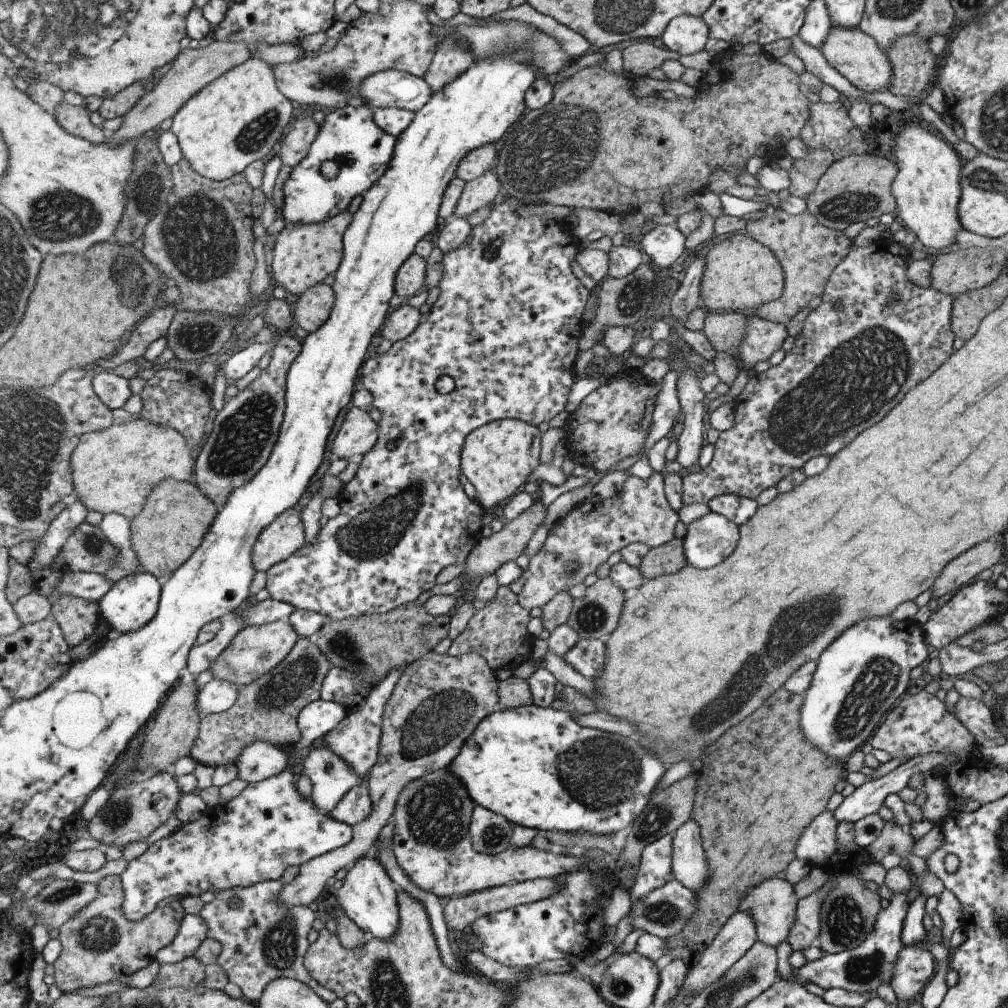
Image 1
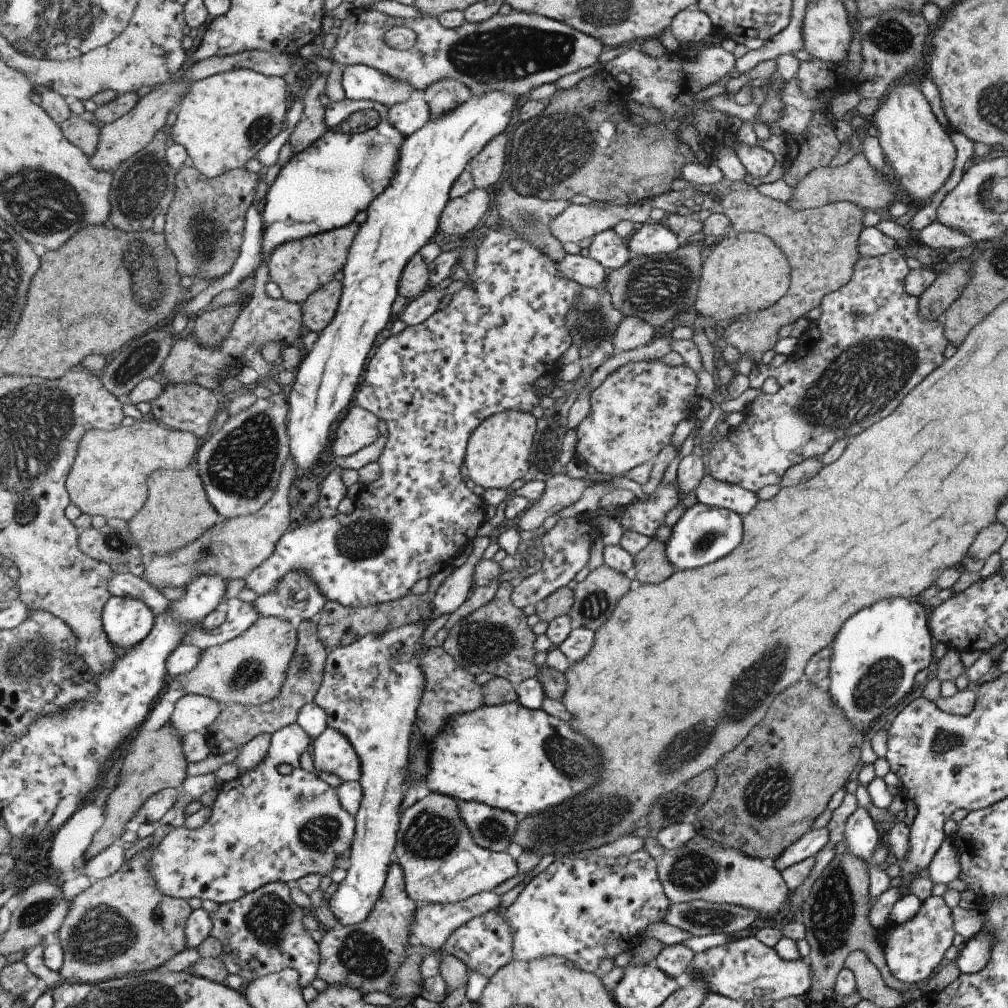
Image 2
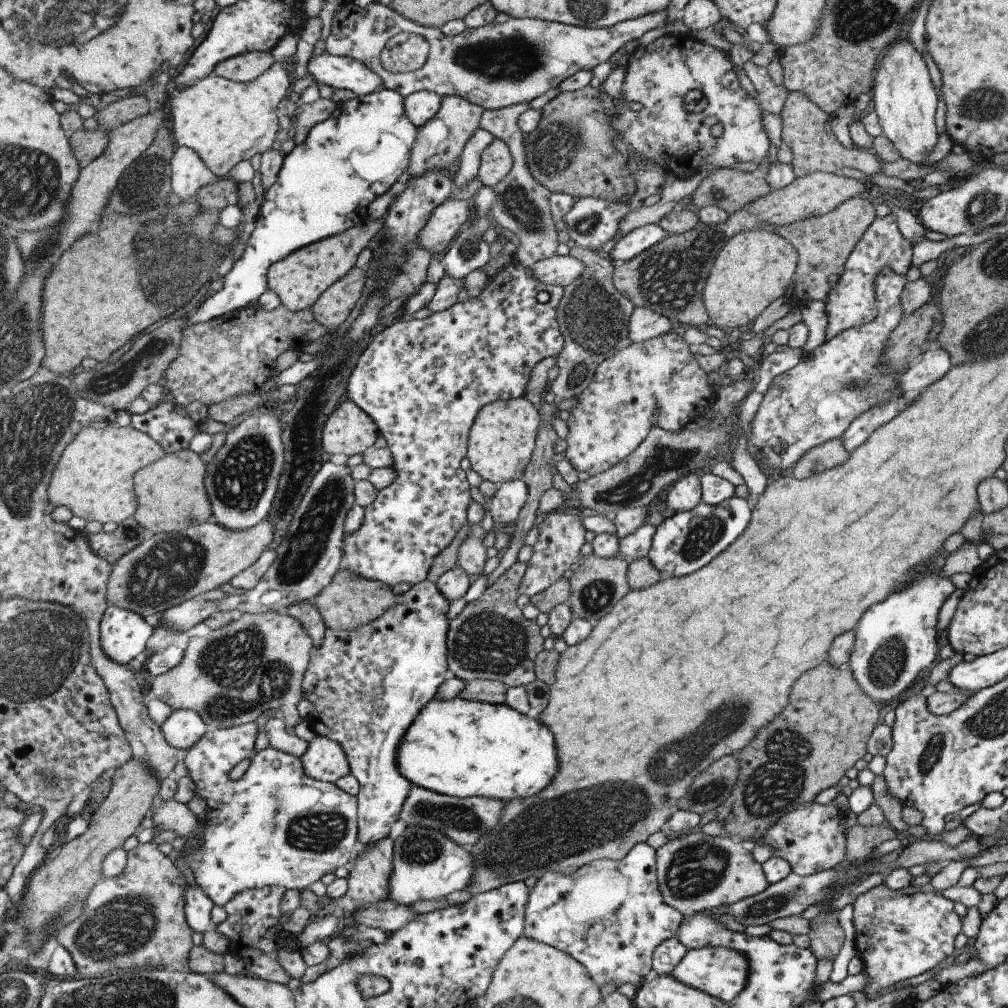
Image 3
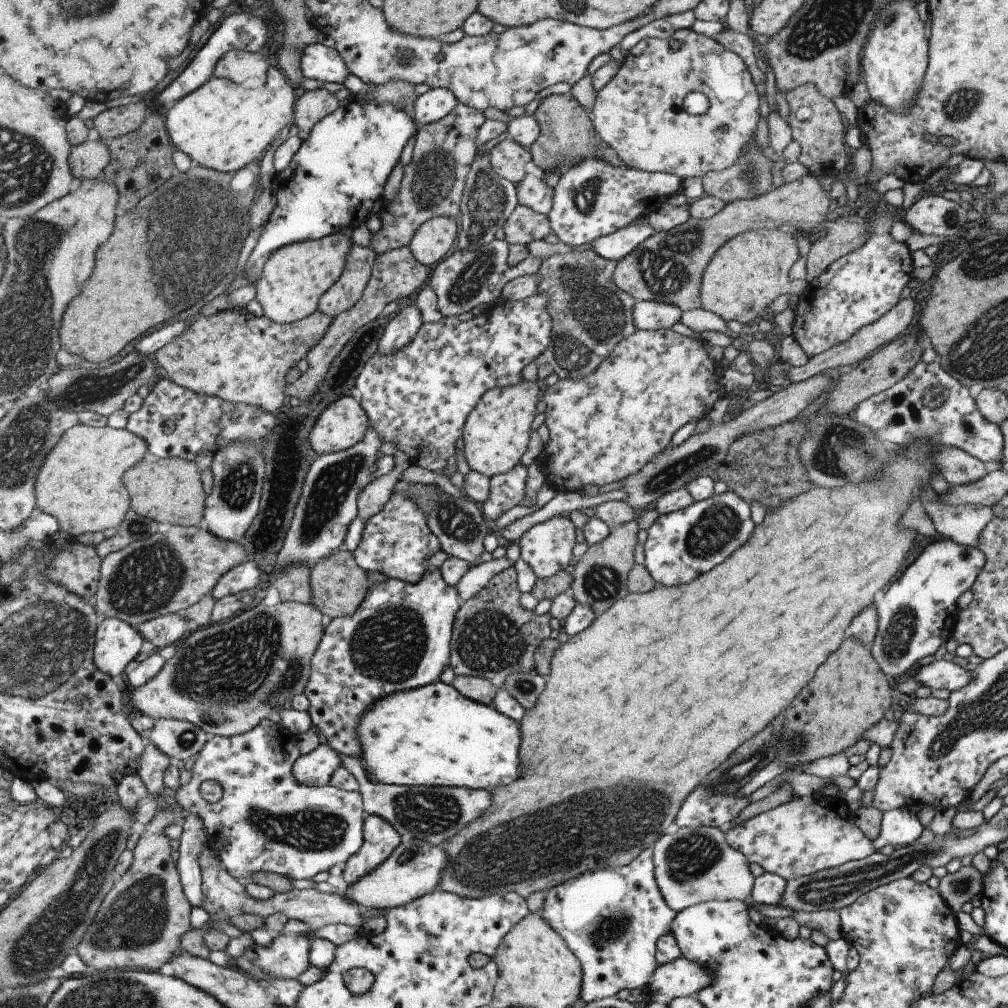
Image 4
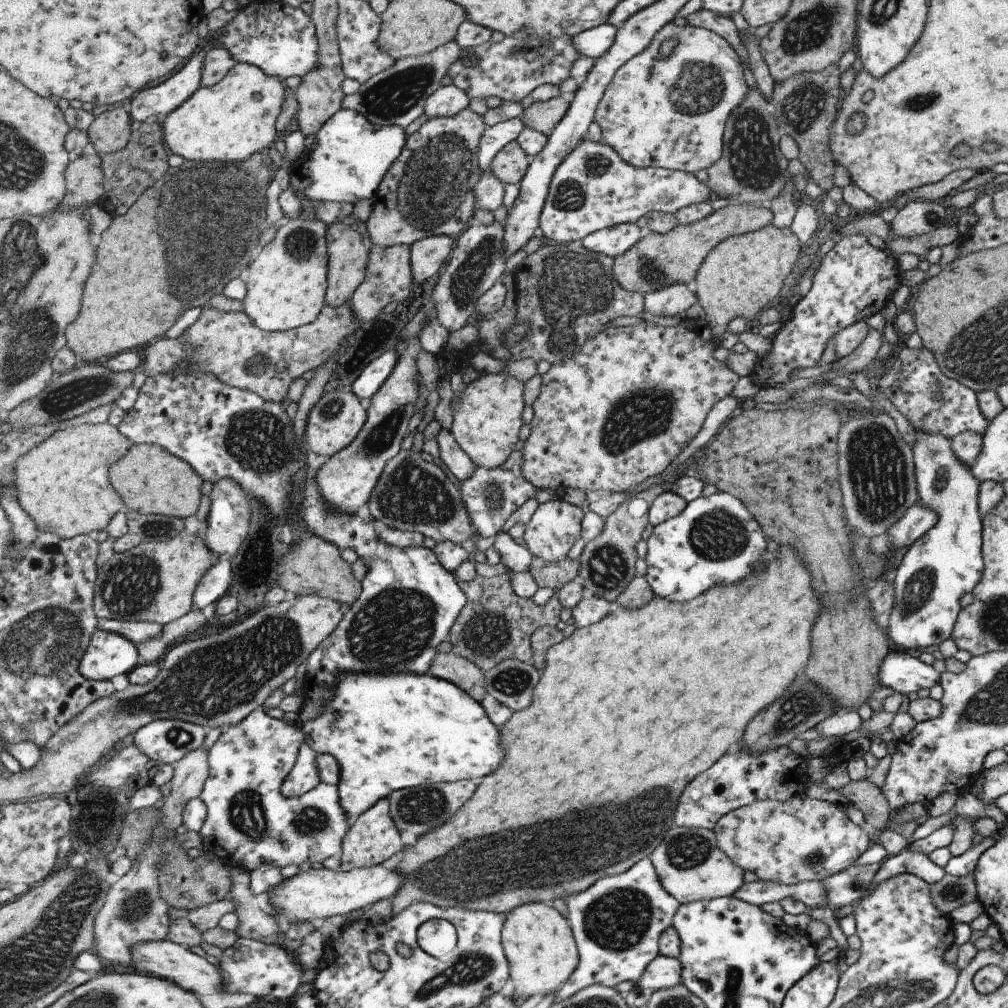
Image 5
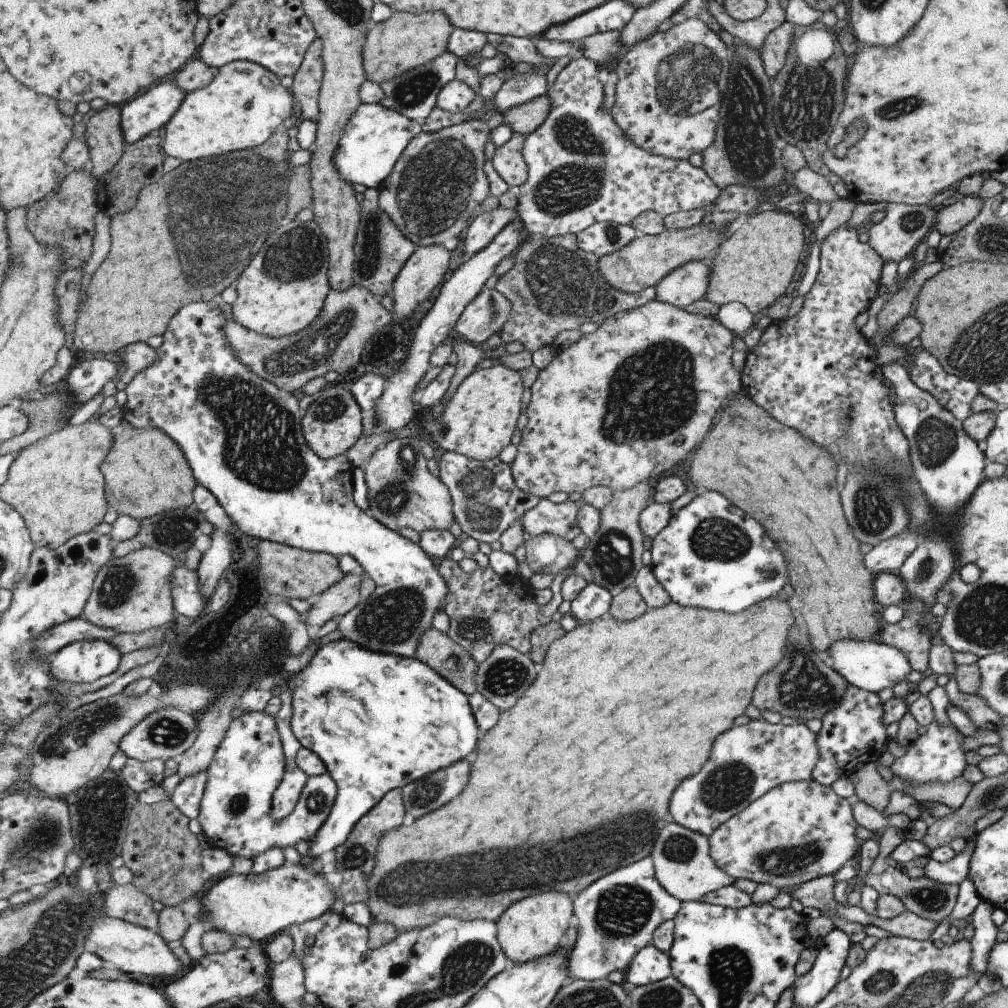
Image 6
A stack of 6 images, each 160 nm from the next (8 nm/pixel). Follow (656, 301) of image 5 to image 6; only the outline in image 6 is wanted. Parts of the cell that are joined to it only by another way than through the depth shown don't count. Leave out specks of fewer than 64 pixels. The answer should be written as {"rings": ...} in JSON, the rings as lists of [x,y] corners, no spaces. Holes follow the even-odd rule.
{"rings":[[[710,256],[703,260],[691,260],[671,270],[658,284],[655,284],[655,300],[671,304],[679,310],[701,299],[709,282]]]}

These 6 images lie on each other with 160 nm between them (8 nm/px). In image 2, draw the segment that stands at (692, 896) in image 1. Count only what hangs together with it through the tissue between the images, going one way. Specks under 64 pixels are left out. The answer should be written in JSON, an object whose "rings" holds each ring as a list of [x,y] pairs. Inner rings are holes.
{"rings":[[[689,901],[670,903],[664,922],[685,930],[694,937],[702,937],[713,933],[741,934],[752,927],[757,919],[757,911],[741,905]]]}

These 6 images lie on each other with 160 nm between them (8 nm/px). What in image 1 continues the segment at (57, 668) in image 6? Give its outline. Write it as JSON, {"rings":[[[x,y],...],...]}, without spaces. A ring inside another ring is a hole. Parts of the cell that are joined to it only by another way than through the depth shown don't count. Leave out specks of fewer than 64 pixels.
{"rings":[[[143,568],[143,574],[128,576],[119,580],[100,600],[102,620],[109,624],[110,629],[115,629],[123,635],[141,630],[157,616],[161,598],[162,585],[159,579]]]}

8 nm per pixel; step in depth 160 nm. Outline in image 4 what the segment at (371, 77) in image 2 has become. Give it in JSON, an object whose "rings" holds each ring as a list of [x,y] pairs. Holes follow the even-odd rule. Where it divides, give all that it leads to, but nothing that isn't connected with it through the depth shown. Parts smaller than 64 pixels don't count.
{"rings":[[[320,42],[308,44],[303,50],[302,71],[317,82],[342,83],[351,74],[340,52]]]}

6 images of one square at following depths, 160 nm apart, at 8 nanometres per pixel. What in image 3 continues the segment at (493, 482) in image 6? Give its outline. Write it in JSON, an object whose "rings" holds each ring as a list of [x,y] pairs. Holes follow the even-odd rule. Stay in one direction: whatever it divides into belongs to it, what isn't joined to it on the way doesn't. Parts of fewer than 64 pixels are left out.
{"rings":[[[519,477],[504,482],[490,504],[490,513],[497,524],[517,522],[530,495],[525,479]]]}

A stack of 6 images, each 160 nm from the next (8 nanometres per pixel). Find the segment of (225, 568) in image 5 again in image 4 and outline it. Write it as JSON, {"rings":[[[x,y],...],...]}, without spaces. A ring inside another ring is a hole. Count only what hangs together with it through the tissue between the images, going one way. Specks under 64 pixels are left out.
{"rings":[[[243,561],[219,579],[211,594],[214,599],[219,600],[223,596],[237,595],[243,590],[251,590],[260,583],[261,569],[258,564],[255,561]]]}

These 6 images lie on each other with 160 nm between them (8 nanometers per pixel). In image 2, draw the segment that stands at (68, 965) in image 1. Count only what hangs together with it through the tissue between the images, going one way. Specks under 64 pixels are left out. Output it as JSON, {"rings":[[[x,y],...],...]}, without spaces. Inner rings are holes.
{"rings":[[[151,847],[150,849],[145,849],[144,851],[139,851],[135,853],[131,858],[125,868],[119,869],[119,872],[112,874],[104,879],[98,879],[87,887],[84,891],[81,891],[73,900],[70,906],[69,912],[65,917],[64,923],[58,930],[59,943],[63,947],[65,953],[65,964],[60,970],[61,976],[68,983],[89,983],[89,984],[99,984],[100,982],[105,982],[111,979],[116,979],[119,976],[130,975],[131,973],[142,973],[147,971],[152,971],[153,969],[159,968],[161,964],[169,962],[173,956],[177,956],[179,952],[183,952],[185,948],[188,948],[188,938],[186,935],[187,921],[190,920],[191,913],[194,911],[189,906],[187,899],[172,897],[166,895],[158,886],[158,880],[154,877],[154,874],[148,869],[149,859],[153,859],[156,854],[157,847]]]}

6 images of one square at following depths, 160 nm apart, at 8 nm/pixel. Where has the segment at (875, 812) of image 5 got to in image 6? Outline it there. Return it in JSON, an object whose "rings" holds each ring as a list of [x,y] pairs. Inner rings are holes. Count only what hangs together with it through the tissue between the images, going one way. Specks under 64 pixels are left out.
{"rings":[[[873,762],[859,764],[849,777],[855,788],[854,799],[862,801],[878,813],[887,808],[891,789],[879,776]]]}

